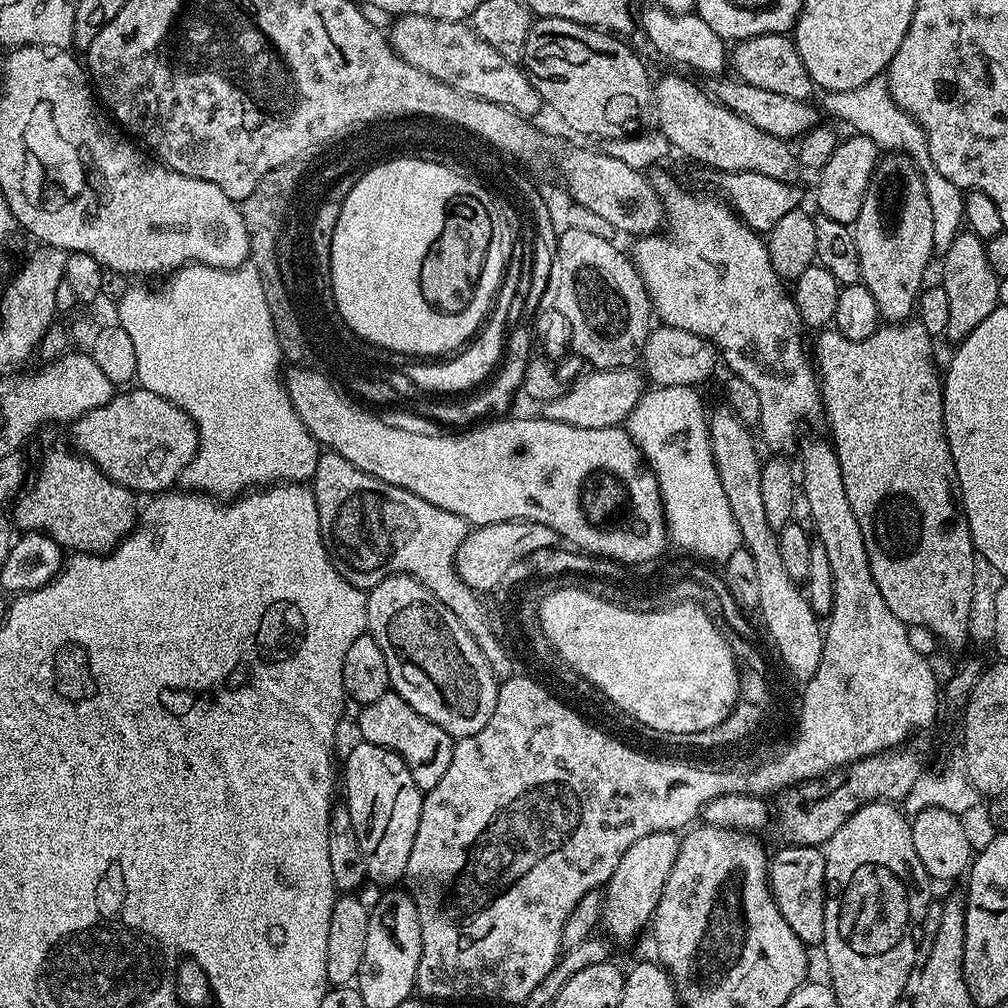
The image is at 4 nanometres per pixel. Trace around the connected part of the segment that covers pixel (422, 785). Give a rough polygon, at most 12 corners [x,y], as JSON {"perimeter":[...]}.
{"perimeter":[[396,692],[363,705],[365,744],[396,752],[423,793],[454,738]]}

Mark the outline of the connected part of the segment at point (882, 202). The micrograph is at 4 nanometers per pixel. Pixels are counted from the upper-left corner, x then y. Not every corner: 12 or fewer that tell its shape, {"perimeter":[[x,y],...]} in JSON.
{"perimeter":[[876,161],[854,235],[881,321],[909,319],[934,260],[926,182]]}

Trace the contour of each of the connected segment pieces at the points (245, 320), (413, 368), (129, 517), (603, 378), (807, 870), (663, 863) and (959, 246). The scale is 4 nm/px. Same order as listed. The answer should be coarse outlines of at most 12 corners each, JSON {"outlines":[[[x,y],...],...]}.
{"outlines":[[[186,264],[114,316],[196,424],[185,489],[308,482],[262,278]],[[512,276],[502,284],[467,347],[402,371],[434,394],[464,394],[483,385],[506,348],[504,314]],[[67,443],[45,450],[15,527],[76,554],[135,528],[137,497]],[[635,367],[589,371],[543,419],[623,425],[646,391]],[[780,846],[772,897],[806,946],[823,945],[823,851]],[[676,832],[638,838],[602,888],[607,935],[649,927],[678,858]],[[962,230],[942,257],[946,336],[967,338],[1000,304],[985,241]]]}

